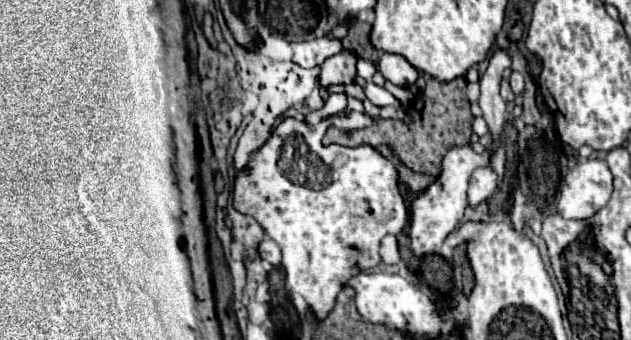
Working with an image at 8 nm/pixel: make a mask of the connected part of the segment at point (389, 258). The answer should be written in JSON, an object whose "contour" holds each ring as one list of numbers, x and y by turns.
{"contour":[[385,235,383,237,383,241,381,241,381,259,383,259,383,263,389,263,389,265,401,261,395,235]]}

